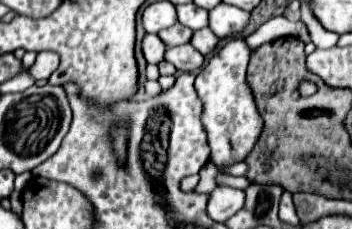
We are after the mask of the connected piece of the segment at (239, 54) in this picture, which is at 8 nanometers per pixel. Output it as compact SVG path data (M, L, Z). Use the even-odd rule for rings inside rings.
M232 39L196 75L196 91L204 103L202 123L208 131L208 141L212 147L210 161L218 167L244 161L262 133L262 119L246 83L248 59L250 47L246 45L246 39Z

